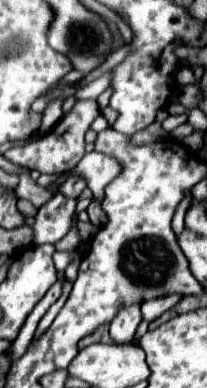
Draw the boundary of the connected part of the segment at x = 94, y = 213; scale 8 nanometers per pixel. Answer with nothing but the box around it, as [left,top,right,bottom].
[87,197,108,226]

